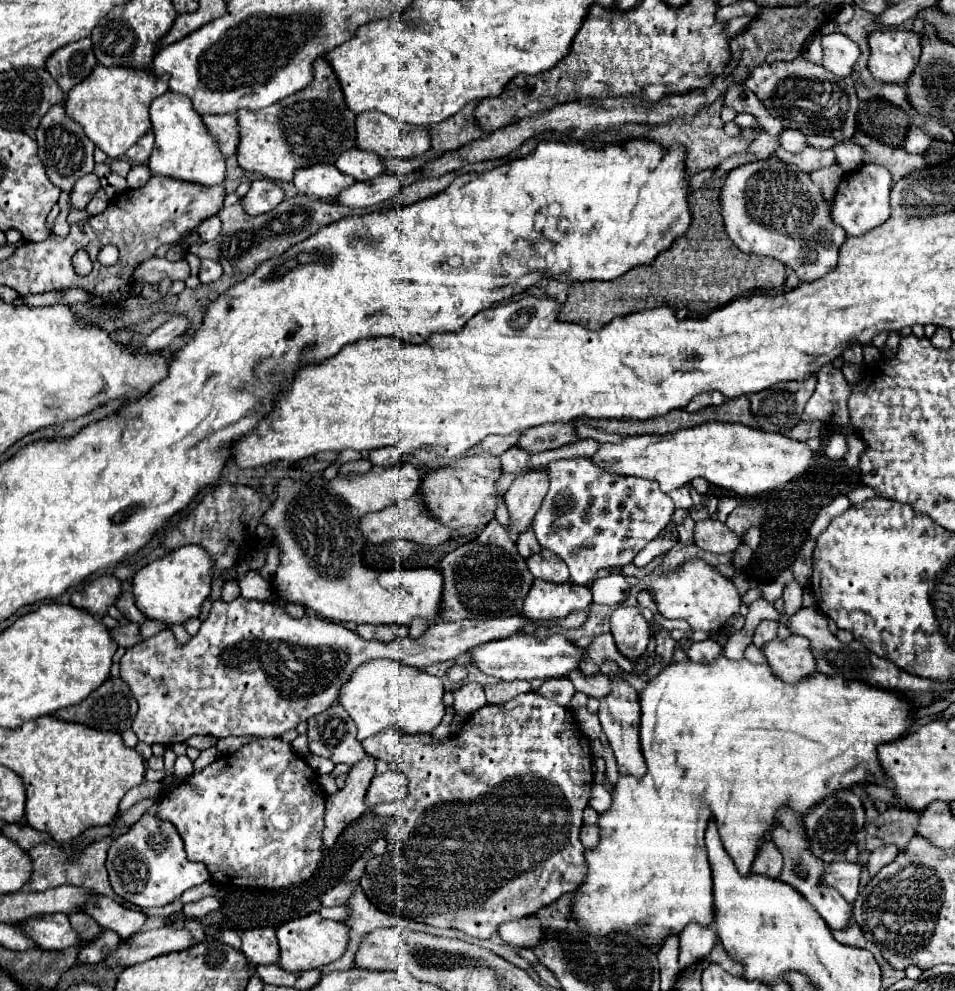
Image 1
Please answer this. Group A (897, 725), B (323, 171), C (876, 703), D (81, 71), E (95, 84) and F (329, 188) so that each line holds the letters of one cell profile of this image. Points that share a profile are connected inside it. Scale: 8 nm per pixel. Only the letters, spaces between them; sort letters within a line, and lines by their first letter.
A C
B F
D
E

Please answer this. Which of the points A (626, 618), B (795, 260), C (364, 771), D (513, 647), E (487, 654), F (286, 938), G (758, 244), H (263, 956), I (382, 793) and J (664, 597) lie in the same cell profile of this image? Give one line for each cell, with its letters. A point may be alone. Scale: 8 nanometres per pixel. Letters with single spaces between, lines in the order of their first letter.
A
B G
C
D E
F
H
I
J

